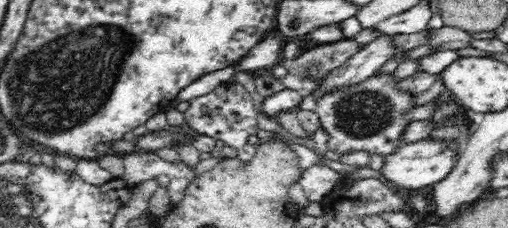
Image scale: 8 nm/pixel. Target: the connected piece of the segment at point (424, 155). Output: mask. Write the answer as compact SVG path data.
M420 139L413 144L399 145L391 155L383 157L383 166L379 174L388 182L393 184L399 192L405 194L427 188L444 180L454 167L459 142L435 142L434 140Z

